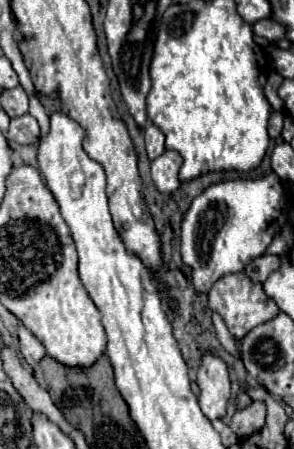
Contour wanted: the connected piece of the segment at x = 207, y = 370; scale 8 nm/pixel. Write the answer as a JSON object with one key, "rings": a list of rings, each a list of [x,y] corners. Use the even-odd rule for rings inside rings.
{"rings":[[[206,354],[202,358],[196,384],[200,388],[198,404],[200,410],[208,420],[224,418],[226,416],[226,404],[230,400],[230,378],[226,364],[212,354]]]}

